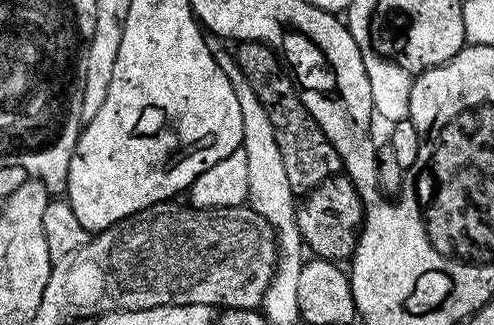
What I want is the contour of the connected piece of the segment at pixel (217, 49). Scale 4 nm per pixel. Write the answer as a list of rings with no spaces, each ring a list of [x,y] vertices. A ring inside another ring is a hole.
[[[210,34],[206,36],[208,50],[216,58],[220,70],[232,82],[232,90],[236,90],[236,102],[240,102],[240,118],[242,119],[242,149],[248,154],[248,204],[256,214],[266,219],[266,223],[276,233],[279,245],[299,243],[298,221],[296,219],[296,193],[288,186],[288,170],[284,170],[284,158],[280,158],[280,146],[276,146],[276,130],[268,118],[268,110],[264,110],[264,102],[256,94],[256,90],[244,78],[237,59],[225,52],[223,41]]]

